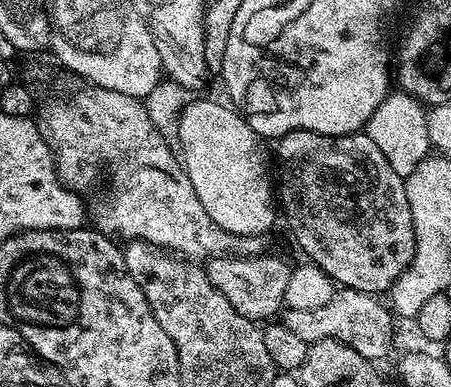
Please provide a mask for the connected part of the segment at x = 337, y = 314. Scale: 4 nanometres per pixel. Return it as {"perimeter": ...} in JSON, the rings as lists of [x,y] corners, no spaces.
{"perimeter":[[[339,289],[336,290],[333,301],[317,309],[284,310],[281,322],[289,333],[301,337],[301,341],[305,341],[308,345],[332,339],[349,345],[349,349],[357,349],[361,357],[380,361],[379,359],[385,358],[391,351],[391,342],[395,339],[396,320],[388,304],[378,303],[379,301],[376,296],[367,295],[363,291]]]}

